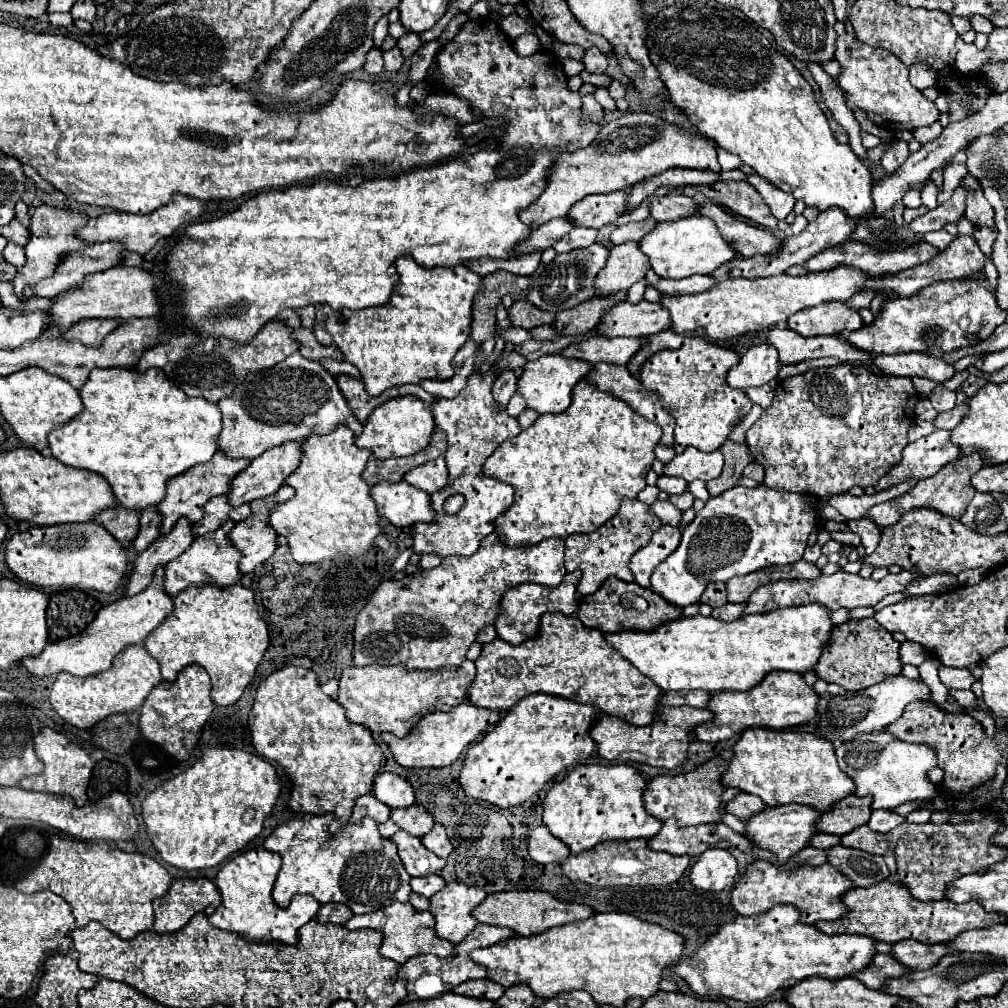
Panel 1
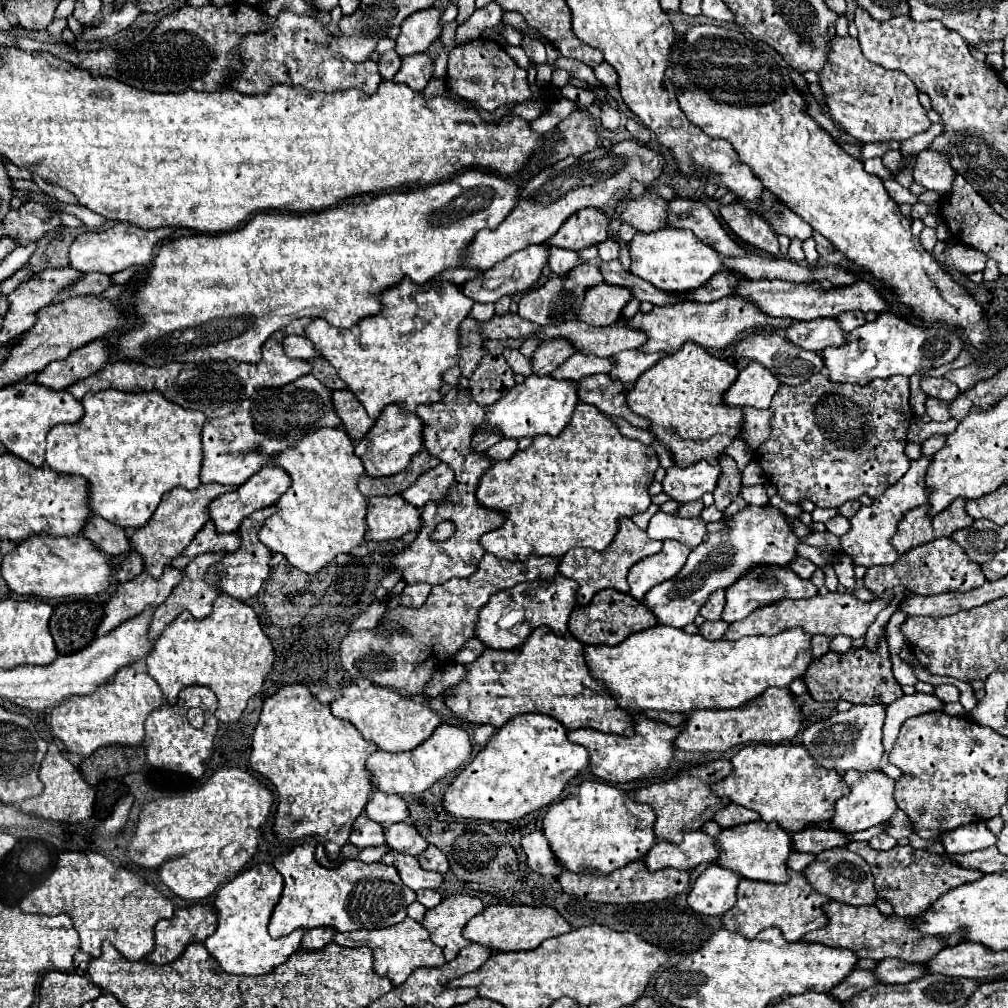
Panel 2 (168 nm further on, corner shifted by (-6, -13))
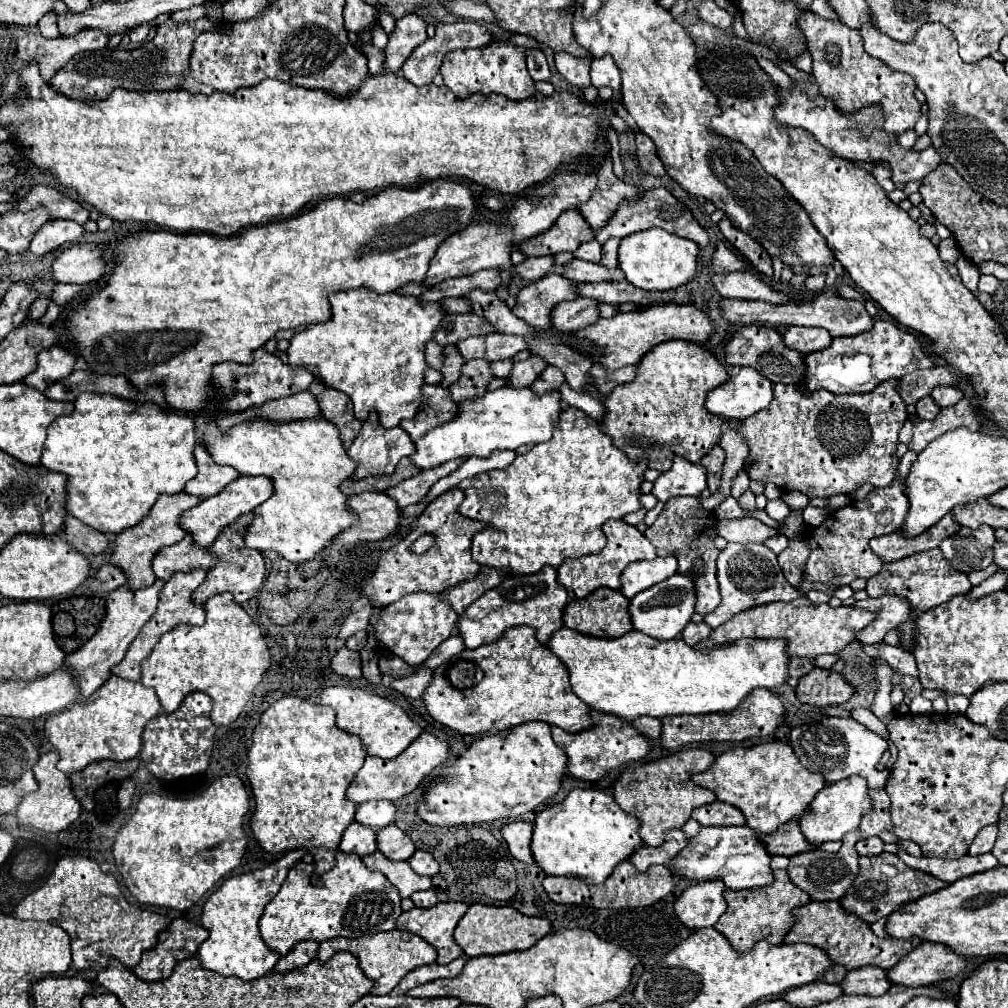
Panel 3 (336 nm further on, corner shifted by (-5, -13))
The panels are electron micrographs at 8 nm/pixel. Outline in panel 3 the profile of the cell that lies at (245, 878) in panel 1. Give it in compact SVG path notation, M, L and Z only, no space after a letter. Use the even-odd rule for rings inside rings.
M276 860L266 868L230 876L222 882L218 890L210 894L202 908L202 928L208 930L208 940L202 942L198 950L198 960L206 970L218 972L222 976L238 976L242 980L256 980L268 974L280 956L264 946L258 930L258 920L264 912L264 906L272 900L272 896L280 890L288 870L286 864Z

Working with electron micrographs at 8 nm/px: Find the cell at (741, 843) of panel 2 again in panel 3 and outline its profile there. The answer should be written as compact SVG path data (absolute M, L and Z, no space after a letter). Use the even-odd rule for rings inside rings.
M722 826L722 828L700 828L698 836L688 840L686 850L674 856L674 862L668 866L672 874L680 878L706 882L720 880L730 890L750 890L768 886L774 882L770 870L770 854L764 844L758 840L758 834L748 826Z

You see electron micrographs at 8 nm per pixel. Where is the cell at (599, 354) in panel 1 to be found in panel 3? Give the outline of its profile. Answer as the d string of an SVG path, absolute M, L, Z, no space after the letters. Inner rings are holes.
M548 366L548 368L540 374L540 378L534 380L534 384L532 384L530 388L534 388L534 394L542 396L542 394L546 394L546 392L558 390L562 382L564 382L564 374L562 374L558 368Z

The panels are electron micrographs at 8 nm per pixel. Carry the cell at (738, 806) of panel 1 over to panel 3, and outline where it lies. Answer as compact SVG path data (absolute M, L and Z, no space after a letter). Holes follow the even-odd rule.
M720 800L694 810L692 818L700 826L742 826L746 822L738 808L734 808L730 804L724 804Z

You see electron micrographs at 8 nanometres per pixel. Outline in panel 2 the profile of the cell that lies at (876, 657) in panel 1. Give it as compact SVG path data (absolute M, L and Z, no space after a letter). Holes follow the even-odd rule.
M883 628L883 636L875 650L869 650L867 646L851 648L845 654L829 650L827 654L811 662L803 680L809 688L809 694L821 702L823 700L847 700L851 704L875 704L875 702L891 704L903 696L901 684L893 678L891 666L893 664L891 664L889 646L887 646L885 628Z

